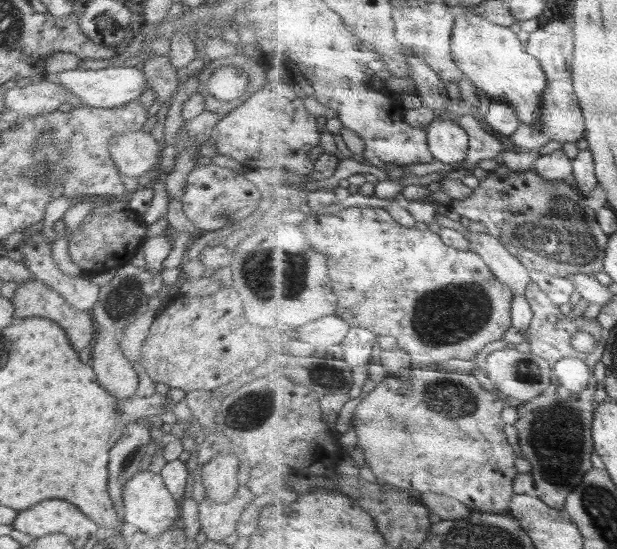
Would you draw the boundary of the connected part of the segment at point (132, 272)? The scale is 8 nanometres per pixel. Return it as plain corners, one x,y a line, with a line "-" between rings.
131,262
116,268
115,277
100,287
97,301
92,307
93,320
97,326
92,353
93,369
97,373
97,381
116,399
127,399
135,395
138,386
137,372
118,344
122,331
127,329
137,316
147,311
147,301
157,294
161,287
164,287
164,281
157,272
144,270

